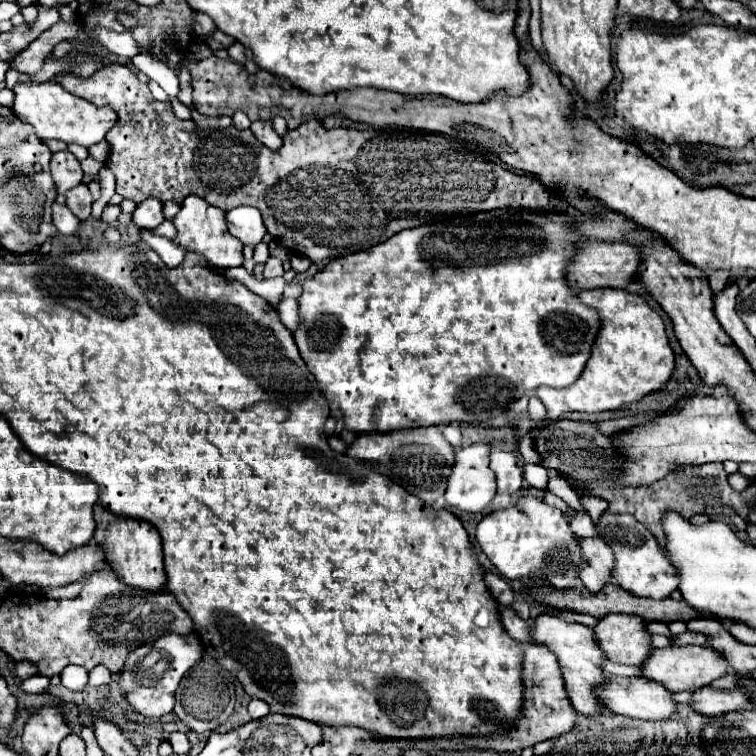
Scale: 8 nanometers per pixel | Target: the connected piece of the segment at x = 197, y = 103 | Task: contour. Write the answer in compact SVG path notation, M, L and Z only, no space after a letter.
M208 57L204 61L196 61L194 67L188 59L180 61L178 69L186 67L192 73L192 89L194 89L194 109L202 115L220 117L220 115L234 115L234 111L242 109L250 121L256 119L274 119L274 117L288 117L288 109L278 103L278 79L272 77L268 71L258 71L250 75L242 65L232 59L218 59Z

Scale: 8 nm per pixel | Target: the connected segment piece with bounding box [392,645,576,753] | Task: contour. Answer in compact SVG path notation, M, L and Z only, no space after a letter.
M528 645L524 647L524 687L526 687L526 699L524 699L524 715L514 723L514 729L510 735L504 737L444 737L444 739L416 739L416 741L392 741L396 745L404 747L432 747L436 751L460 751L458 747L466 749L494 749L494 751L522 751L524 747L532 747L546 739L556 739L576 725L576 711L572 703L568 701L568 691L564 685L562 669L556 659L556 655L546 645Z

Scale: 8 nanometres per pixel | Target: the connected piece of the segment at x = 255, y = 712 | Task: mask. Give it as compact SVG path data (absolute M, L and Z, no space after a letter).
M252 699L250 705L248 705L248 713L250 713L252 719L258 719L258 717L268 715L270 709L268 709L268 705L266 705L264 701L260 701L260 699Z

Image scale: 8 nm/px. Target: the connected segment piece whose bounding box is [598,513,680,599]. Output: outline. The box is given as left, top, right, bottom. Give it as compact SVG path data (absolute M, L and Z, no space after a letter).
M602 515L598 519L602 527L602 537L612 545L616 553L614 565L614 579L616 583L636 597L650 597L650 599L666 599L672 591L680 585L678 569L670 563L666 553L658 547L652 533L648 533L636 519L624 515Z

